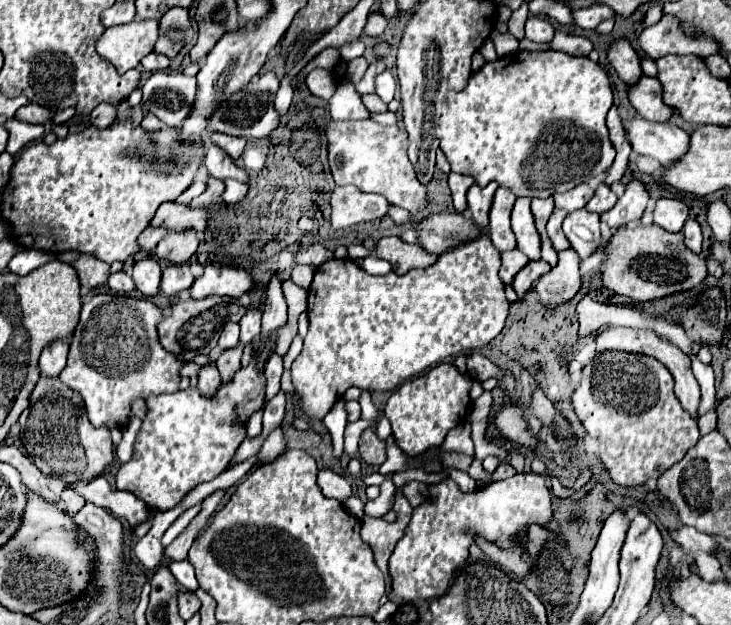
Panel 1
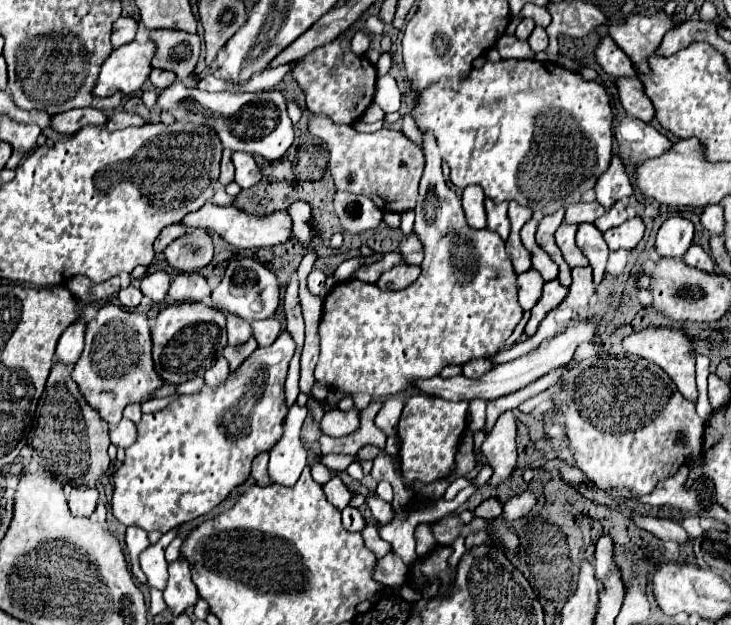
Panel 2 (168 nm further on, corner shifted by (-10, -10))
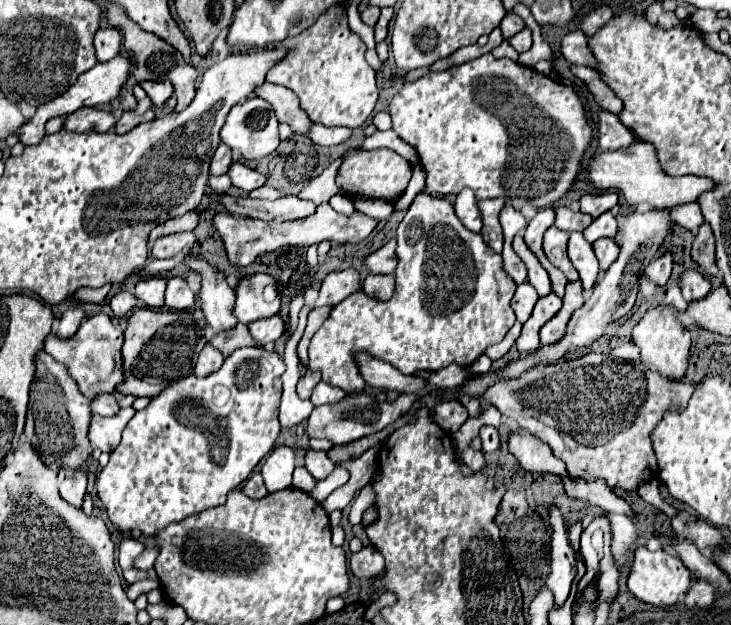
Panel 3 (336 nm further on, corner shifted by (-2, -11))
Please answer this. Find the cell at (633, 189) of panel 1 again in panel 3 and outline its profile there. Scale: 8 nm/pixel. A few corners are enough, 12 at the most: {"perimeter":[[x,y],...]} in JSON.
{"perimeter":[[614,238],[596,240],[592,244],[606,272],[618,258],[618,246]]}

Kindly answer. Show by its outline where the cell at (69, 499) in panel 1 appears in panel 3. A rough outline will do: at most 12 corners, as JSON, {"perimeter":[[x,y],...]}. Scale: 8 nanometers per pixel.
{"perimeter":[[76,470],[64,478],[60,496],[72,506],[82,506],[86,474]]}

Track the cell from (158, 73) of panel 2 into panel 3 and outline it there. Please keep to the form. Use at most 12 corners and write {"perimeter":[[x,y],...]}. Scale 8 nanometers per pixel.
{"perimeter":[[142,82],[154,106],[174,94],[170,82]]}

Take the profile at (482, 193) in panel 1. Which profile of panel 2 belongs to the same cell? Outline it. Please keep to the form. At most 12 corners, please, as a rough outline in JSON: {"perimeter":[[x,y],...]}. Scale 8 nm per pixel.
{"perimeter":[[486,199],[488,229],[508,239],[508,203]]}

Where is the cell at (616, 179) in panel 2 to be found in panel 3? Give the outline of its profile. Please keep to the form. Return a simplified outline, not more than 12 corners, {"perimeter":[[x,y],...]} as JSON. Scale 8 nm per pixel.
{"perimeter":[[618,194],[582,196],[580,210],[598,218],[618,204]]}

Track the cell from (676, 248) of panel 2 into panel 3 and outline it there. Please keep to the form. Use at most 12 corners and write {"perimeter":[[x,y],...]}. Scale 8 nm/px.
{"perimeter":[[672,256],[652,260],[644,276],[664,286],[672,272]]}

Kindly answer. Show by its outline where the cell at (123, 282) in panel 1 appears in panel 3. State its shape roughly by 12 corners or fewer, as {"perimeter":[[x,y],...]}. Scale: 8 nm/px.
{"perimeter":[[118,292],[110,300],[116,316],[128,316],[136,306],[132,292]]}

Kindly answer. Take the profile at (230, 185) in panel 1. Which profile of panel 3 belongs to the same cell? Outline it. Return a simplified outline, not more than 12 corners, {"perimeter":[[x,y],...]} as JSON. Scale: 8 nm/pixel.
{"perimeter":[[228,174],[210,176],[208,184],[216,194],[232,186]]}

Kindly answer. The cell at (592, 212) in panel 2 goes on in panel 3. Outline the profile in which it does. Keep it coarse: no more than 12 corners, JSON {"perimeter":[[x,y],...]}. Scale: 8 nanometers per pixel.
{"perimeter":[[556,208],[554,226],[564,232],[584,232],[588,214]]}

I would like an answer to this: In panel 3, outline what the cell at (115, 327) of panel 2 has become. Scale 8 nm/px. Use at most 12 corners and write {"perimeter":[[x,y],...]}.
{"perimeter":[[98,312],[44,352],[94,400],[124,380],[122,330]]}

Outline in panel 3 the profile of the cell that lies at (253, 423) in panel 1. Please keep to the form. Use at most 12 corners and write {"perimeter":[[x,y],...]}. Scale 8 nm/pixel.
{"perimeter":[[252,474],[244,490],[252,498],[268,494],[260,474]]}

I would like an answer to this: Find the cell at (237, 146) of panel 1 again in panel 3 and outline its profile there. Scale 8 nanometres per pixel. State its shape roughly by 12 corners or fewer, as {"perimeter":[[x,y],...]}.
{"perimeter":[[234,162],[228,176],[244,192],[266,184],[266,176]]}

